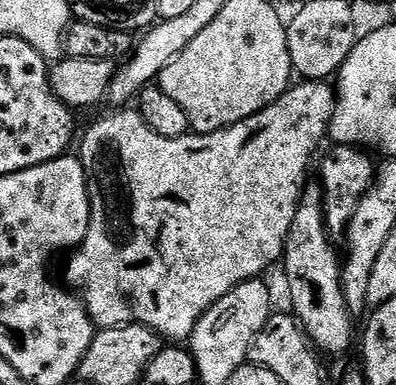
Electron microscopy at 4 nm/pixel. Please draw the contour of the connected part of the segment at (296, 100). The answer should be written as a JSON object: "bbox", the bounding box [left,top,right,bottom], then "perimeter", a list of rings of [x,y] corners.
{"bbox":[65,80,337,343],"perimeter":[[[302,80],[300,83],[294,84],[286,93],[280,97],[275,103],[271,103],[271,107],[267,107],[263,111],[259,111],[255,115],[251,115],[247,119],[243,119],[239,123],[235,123],[231,127],[226,129],[220,129],[214,133],[195,133],[190,132],[188,135],[183,137],[176,137],[175,139],[167,139],[163,135],[159,135],[155,131],[151,131],[151,127],[147,127],[147,123],[141,118],[140,112],[134,111],[132,108],[125,107],[120,111],[109,111],[106,117],[101,117],[89,130],[85,133],[85,138],[81,141],[81,150],[79,150],[79,156],[83,167],[85,168],[85,178],[89,184],[89,230],[85,236],[85,242],[80,247],[72,250],[68,254],[69,266],[65,269],[65,277],[68,288],[76,291],[81,300],[85,303],[85,309],[89,312],[89,317],[93,321],[94,326],[97,329],[120,329],[122,325],[146,325],[151,327],[156,333],[158,333],[166,342],[169,343],[185,343],[188,342],[190,335],[195,331],[195,327],[199,323],[199,319],[203,314],[212,307],[215,303],[219,303],[219,299],[223,299],[223,295],[227,295],[235,287],[239,287],[239,283],[244,281],[252,281],[260,278],[261,273],[265,273],[273,264],[282,260],[285,251],[285,240],[287,239],[287,231],[291,231],[291,219],[295,219],[295,211],[299,207],[301,202],[301,193],[305,190],[307,184],[307,178],[305,176],[309,173],[309,164],[313,161],[313,152],[317,149],[317,144],[321,140],[326,140],[329,125],[333,121],[333,112],[337,106],[337,95],[334,86],[330,84],[328,80],[323,81],[306,81]]]}

